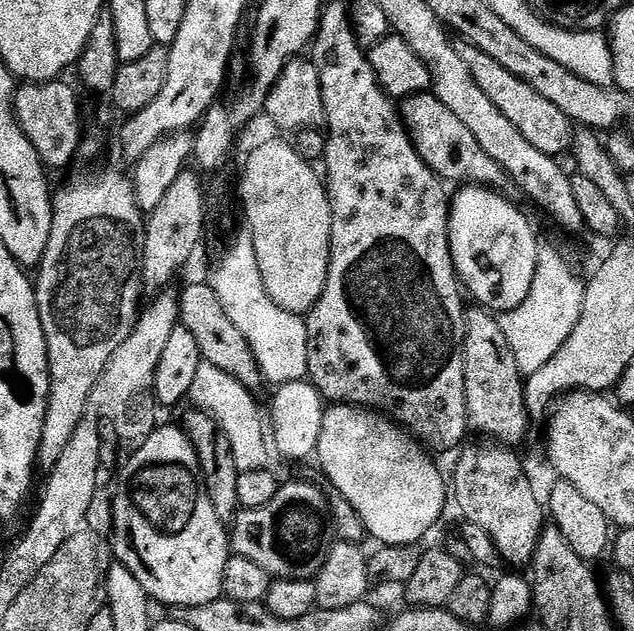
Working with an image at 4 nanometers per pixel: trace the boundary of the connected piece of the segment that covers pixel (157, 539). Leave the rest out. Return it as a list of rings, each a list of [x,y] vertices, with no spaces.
[[[163,424],[161,427],[155,429],[151,437],[147,437],[145,441],[141,442],[135,448],[138,450],[131,455],[130,462],[127,465],[125,462],[121,466],[120,476],[117,478],[117,481],[119,480],[118,490],[114,493],[114,541],[112,540],[112,553],[116,558],[117,564],[128,567],[128,571],[132,571],[132,575],[136,575],[136,579],[140,579],[140,587],[144,587],[144,591],[157,604],[159,601],[162,605],[175,605],[178,611],[185,611],[192,607],[207,605],[219,600],[223,596],[224,573],[226,565],[232,556],[232,537],[228,532],[227,526],[216,515],[216,507],[212,507],[212,499],[208,499],[208,487],[204,483],[200,459],[188,439],[185,428],[178,426],[177,429],[174,425],[165,425]]]

